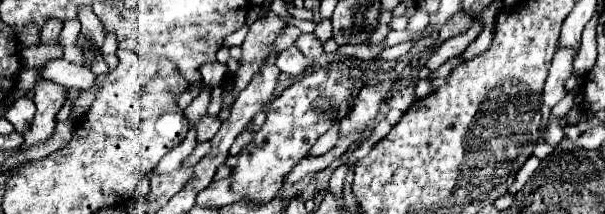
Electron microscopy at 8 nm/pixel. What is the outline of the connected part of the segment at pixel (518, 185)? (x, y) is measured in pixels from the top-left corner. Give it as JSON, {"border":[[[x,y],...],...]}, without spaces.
{"border":[[[525,161],[525,165],[517,171],[517,177],[515,177],[515,181],[513,181],[513,185],[507,189],[511,195],[515,195],[517,191],[521,191],[523,189],[523,185],[527,183],[527,179],[535,173],[535,169],[539,167],[539,161]]]}

